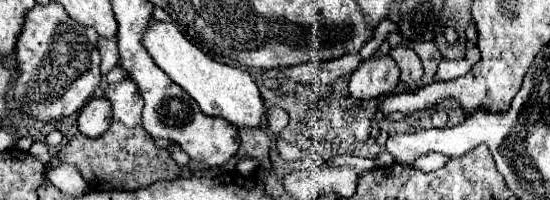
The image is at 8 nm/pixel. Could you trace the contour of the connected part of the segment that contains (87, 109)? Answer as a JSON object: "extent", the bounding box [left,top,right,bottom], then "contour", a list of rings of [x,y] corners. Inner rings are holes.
{"extent":[77,96,111,138],"contour":[[[105,96],[91,98],[81,108],[77,124],[85,136],[89,136],[89,138],[101,136],[111,126],[111,104],[109,104],[109,100]]]}

